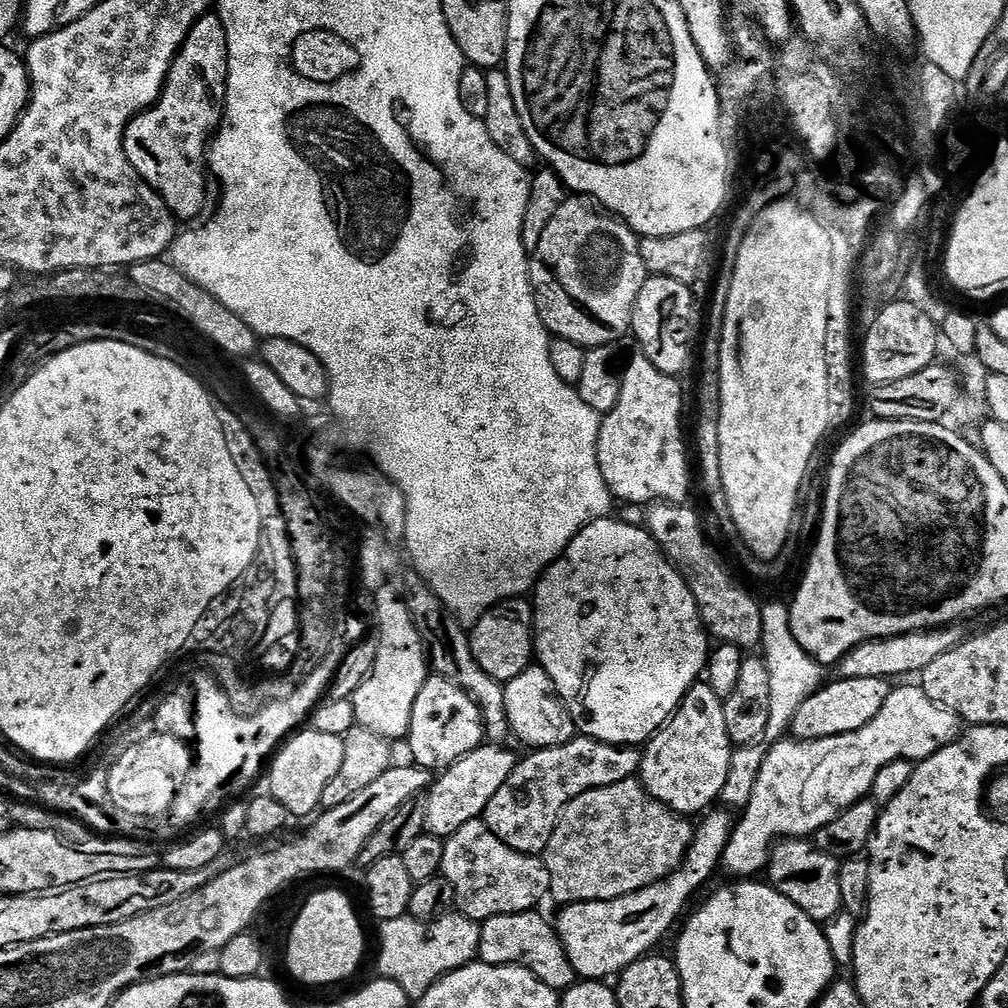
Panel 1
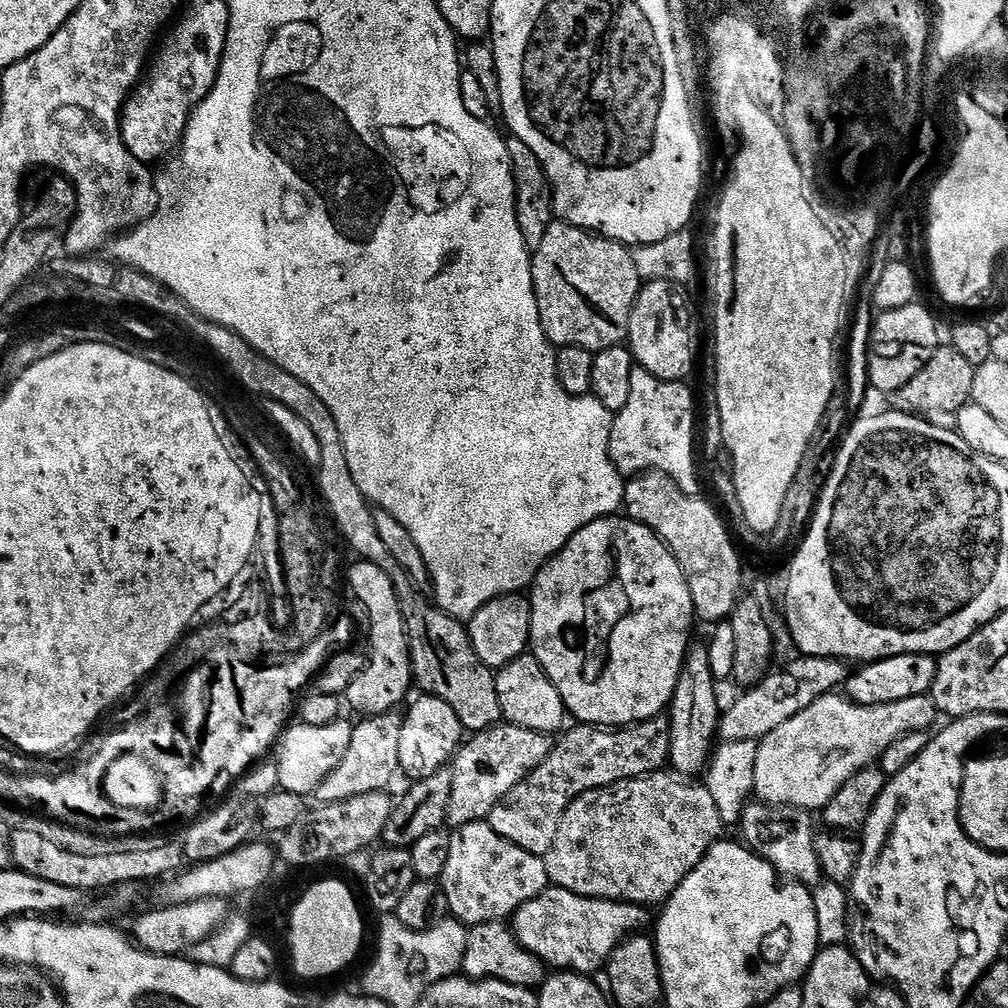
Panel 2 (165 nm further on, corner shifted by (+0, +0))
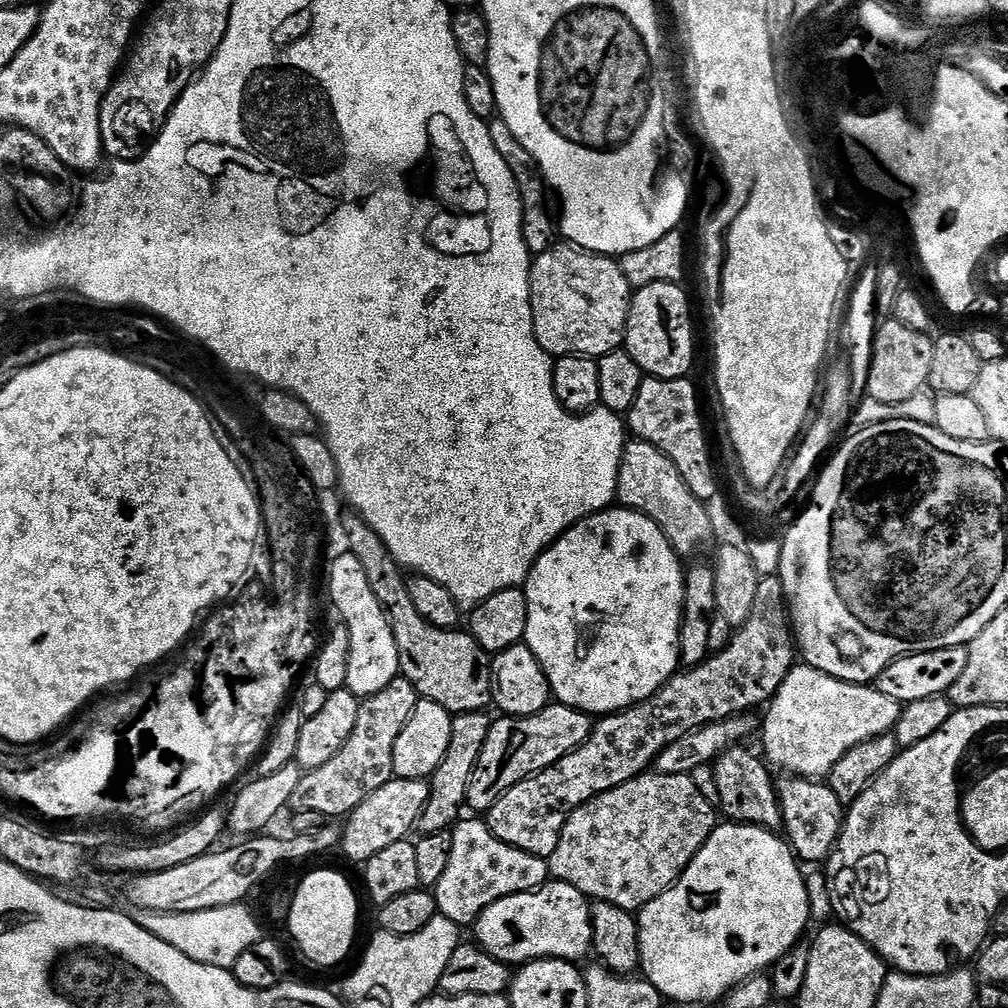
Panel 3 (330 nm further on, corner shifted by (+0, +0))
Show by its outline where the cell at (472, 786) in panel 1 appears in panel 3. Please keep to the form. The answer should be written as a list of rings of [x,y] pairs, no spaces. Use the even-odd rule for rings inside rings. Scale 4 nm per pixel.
[[[559,702],[549,704],[548,707],[533,716],[501,715],[499,718],[493,719],[490,734],[486,737],[486,746],[482,746],[482,754],[478,754],[478,762],[474,766],[474,774],[470,774],[467,807],[476,811],[473,813],[487,814],[494,806],[494,802],[498,802],[498,798],[502,798],[502,794],[506,794],[506,790],[518,786],[518,782],[522,782],[528,776],[533,776],[535,772],[541,772],[554,766],[559,760],[566,758],[566,754],[570,754],[575,748],[582,746],[582,742],[586,742],[586,738],[590,738],[593,723],[593,717],[589,713]]]

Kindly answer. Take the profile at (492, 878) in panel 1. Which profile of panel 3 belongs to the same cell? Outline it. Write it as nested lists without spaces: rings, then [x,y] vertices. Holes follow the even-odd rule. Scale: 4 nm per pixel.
[[[461,819],[451,829],[450,863],[434,889],[437,913],[461,926],[475,925],[477,916],[494,906],[494,902],[514,894],[534,892],[550,880],[545,857],[526,854],[526,850],[502,842],[483,819],[472,819],[476,820]]]

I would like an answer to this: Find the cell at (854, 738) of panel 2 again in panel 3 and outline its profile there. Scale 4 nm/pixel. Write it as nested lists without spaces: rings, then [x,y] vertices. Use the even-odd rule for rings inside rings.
[[[793,667],[767,705],[764,720],[762,716],[763,755],[773,769],[781,768],[781,773],[827,777],[834,762],[838,762],[846,750],[854,750],[854,746],[883,732],[892,732],[901,707],[897,700],[886,698],[886,694],[874,686],[847,684],[816,668]]]

